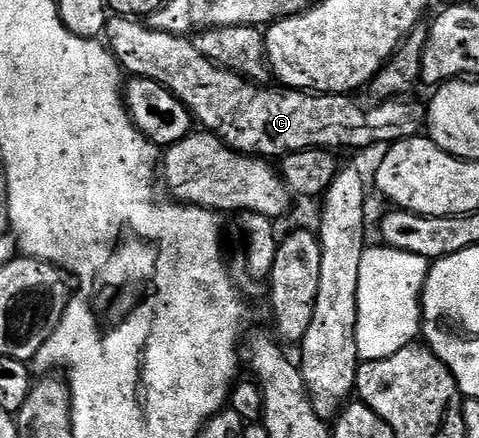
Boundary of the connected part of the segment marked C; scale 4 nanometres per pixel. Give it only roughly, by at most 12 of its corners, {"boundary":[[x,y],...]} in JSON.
{"boundary":[[108,20],[121,71],[162,84],[231,150],[279,160],[415,138],[401,96],[249,82],[192,38]]}

